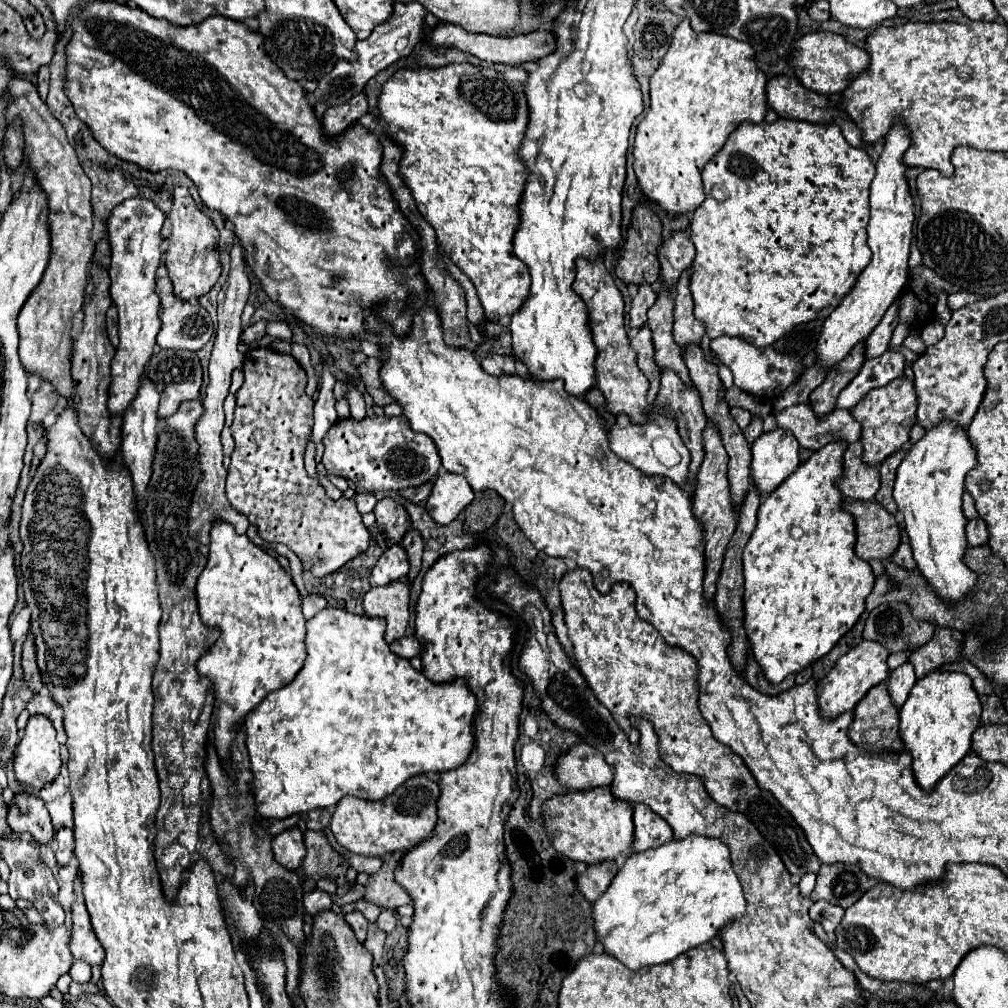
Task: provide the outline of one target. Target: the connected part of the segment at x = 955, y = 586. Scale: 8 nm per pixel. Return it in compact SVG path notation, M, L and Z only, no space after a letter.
M940 423L910 447L896 473L894 501L898 503L898 511L904 515L904 529L910 537L914 561L926 583L930 583L946 603L966 599L968 591L978 583L978 575L974 575L974 571L964 563L968 545L980 547L988 543L986 523L980 517L968 521L962 511L964 477L974 465L976 453L966 431L956 423Z

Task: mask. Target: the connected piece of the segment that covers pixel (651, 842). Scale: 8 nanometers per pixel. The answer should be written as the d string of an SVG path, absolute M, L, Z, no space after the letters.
M638 803L634 805L634 851L648 851L658 845L670 843L674 839L674 833L666 821L662 821L660 815L654 815L650 807Z

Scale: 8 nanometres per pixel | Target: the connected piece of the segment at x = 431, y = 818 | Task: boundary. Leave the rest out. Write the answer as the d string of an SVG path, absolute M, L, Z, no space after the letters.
M424 775L408 779L390 797L382 801L362 801L358 797L344 797L334 807L330 829L336 841L352 853L366 857L382 857L392 851L408 851L422 843L436 827L436 801L440 795L438 781Z

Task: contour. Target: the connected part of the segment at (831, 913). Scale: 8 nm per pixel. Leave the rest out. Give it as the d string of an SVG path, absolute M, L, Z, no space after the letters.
M814 901L814 905L810 907L810 919L818 921L828 935L834 933L834 929L840 923L842 915L844 915L842 907L826 903L826 901Z

